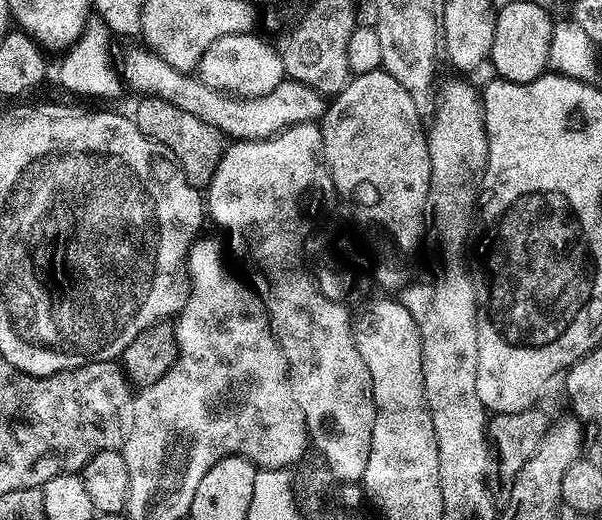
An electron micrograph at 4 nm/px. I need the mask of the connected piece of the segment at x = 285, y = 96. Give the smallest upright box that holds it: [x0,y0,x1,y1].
[121,47,325,141]

